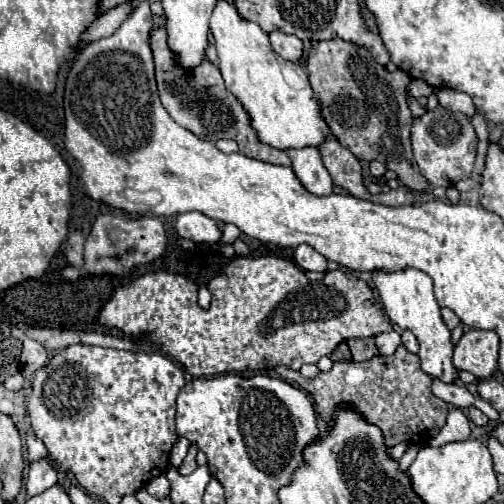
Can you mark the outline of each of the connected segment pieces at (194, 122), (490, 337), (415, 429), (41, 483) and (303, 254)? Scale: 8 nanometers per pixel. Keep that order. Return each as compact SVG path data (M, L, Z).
M151 16L153 20L153 32L151 32L151 50L153 50L153 60L155 60L155 78L157 78L157 90L159 90L159 98L161 104L165 106L165 110L171 114L171 118L187 128L189 132L193 132L195 136L199 136L201 140L209 140L209 142L217 142L221 138L231 138L239 144L239 152L261 160L261 162L271 162L271 164L281 164L281 166L291 166L291 160L287 156L287 152L277 150L269 144L263 144L257 136L257 132L251 126L251 118L247 114L247 110L243 108L243 104L225 88L223 78L219 74L219 68L209 62L203 60L199 66L185 70L183 66L177 64L177 54L169 48L167 44L167 30L165 30L165 16Z
M467 330L455 346L453 364L457 370L467 370L485 380L497 370L497 358L499 338L493 330Z
M399 346L393 356L373 356L365 362L335 362L329 372L319 372L315 378L303 378L287 366L277 366L275 372L281 380L297 384L313 396L315 410L327 428L335 420L335 410L341 404L347 404L369 424L381 428L387 448L399 442L427 442L445 426L447 420L449 406L433 396L433 378L421 370L417 354L407 352L403 346Z
M43 458L35 464L29 466L29 476L27 476L27 494L29 496L37 496L41 492L45 492L47 488L55 486L59 480L59 474L55 470L55 466Z
M301 244L293 250L293 260L303 270L311 270L311 272L325 272L327 270L327 260L323 256L319 256L319 252L315 252L307 244Z

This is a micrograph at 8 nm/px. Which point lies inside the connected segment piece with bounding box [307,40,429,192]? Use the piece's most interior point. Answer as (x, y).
(364, 105)

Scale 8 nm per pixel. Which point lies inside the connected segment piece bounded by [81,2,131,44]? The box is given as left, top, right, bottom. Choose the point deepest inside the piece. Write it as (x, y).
(108, 22)

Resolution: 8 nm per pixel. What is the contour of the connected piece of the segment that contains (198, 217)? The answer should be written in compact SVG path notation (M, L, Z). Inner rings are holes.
M185 212L177 216L175 230L179 238L193 240L197 244L215 244L221 238L217 222L201 212Z

